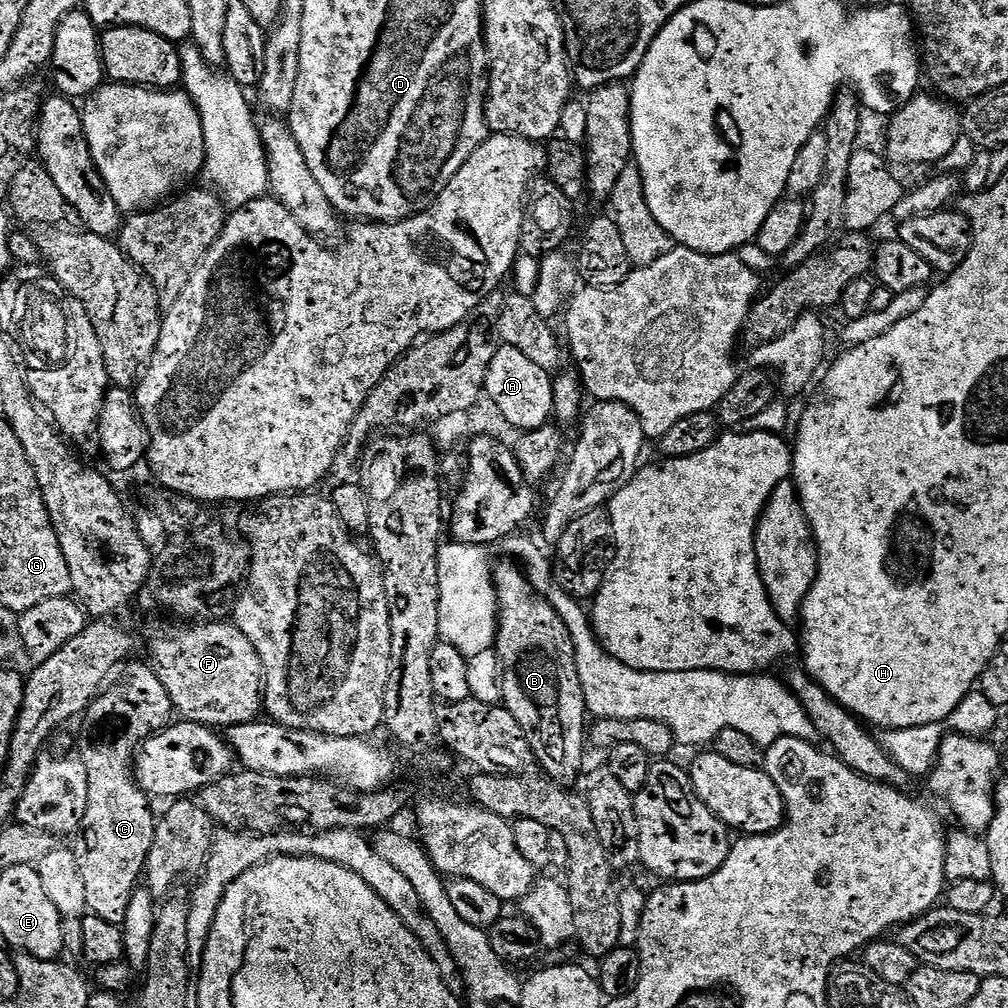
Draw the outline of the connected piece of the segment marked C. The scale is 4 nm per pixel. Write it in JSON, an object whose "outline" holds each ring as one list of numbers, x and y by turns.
{"outline":[[147,663,131,664,127,665,128,677,121,684,113,683,107,690,101,691,84,713,82,717,84,733,81,734,80,745,78,745,78,751,86,762,88,779,86,818,82,818,82,826,74,840,78,870,82,870,82,878,86,881,88,912,98,918,106,918,106,922,119,925,125,923,128,907,132,904,132,891,135,890,136,883,139,880,141,883,145,875,150,846,154,842,156,833,157,817,152,816,152,808,148,805,150,803,148,793,142,791,136,782,134,761,141,744,157,732,163,732,174,720,170,694,166,694,166,686,162,686,155,671]]}

